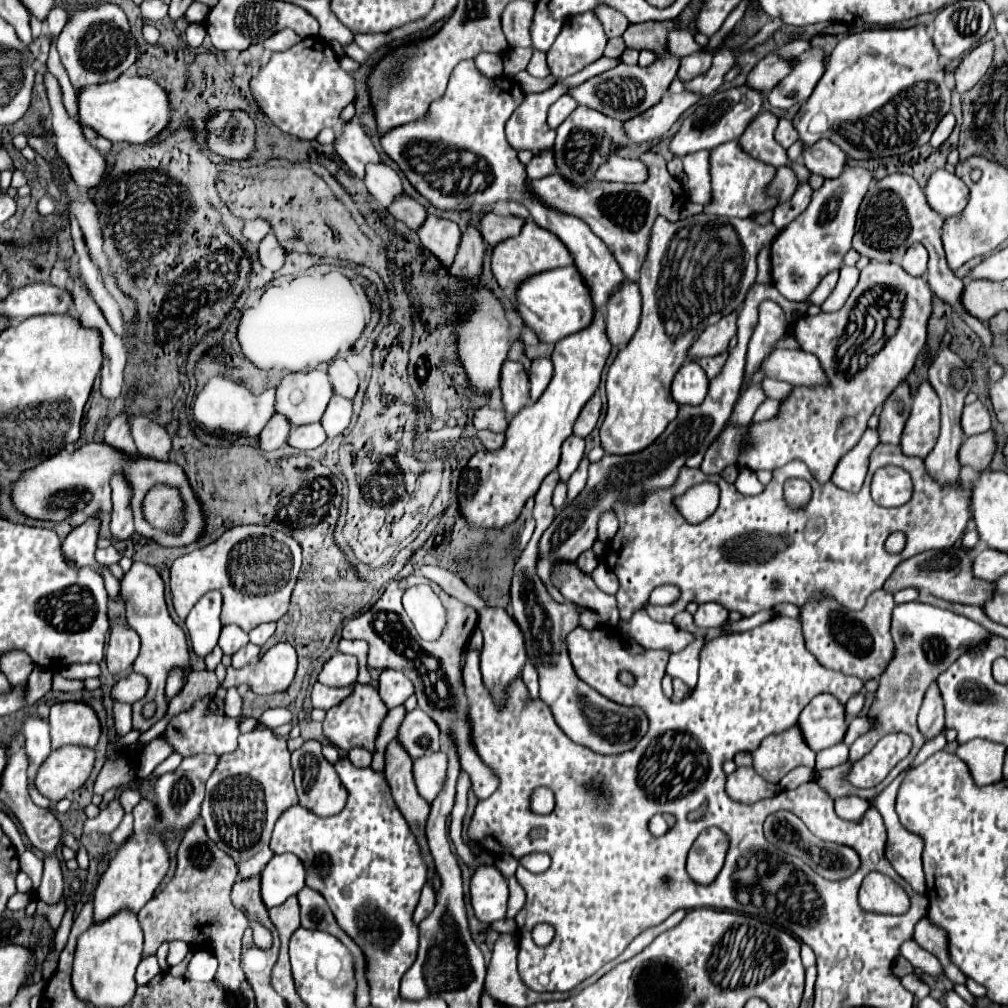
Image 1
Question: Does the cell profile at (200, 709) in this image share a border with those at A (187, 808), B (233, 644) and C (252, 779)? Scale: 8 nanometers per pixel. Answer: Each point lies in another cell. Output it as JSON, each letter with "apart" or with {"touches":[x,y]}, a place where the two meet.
{"A":{"touches":[201,752]},"B":"apart","C":{"touches":[232,750]}}

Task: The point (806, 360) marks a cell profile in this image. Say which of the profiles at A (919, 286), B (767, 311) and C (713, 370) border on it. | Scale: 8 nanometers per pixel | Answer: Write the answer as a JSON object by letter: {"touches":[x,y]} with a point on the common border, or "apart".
{"A":{"touches":[821,367]},"B":{"touches":[763,358]},"C":"apart"}

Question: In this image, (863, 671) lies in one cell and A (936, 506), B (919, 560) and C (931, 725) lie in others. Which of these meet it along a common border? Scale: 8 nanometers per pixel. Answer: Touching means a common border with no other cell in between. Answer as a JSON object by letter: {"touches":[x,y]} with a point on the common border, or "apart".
{"A":{"touches":[839,602]},"B":{"touches":[887,591]},"C":"apart"}

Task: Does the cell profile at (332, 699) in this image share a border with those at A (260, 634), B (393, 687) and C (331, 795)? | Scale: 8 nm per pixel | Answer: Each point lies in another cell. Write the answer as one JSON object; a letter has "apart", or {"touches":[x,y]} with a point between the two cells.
{"A":"apart","B":"apart","C":"apart"}

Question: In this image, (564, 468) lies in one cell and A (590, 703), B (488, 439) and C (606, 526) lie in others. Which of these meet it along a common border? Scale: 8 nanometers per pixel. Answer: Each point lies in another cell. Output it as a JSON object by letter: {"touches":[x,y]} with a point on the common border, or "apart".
{"A":{"touches":[559,474]},"B":"apart","C":"apart"}

